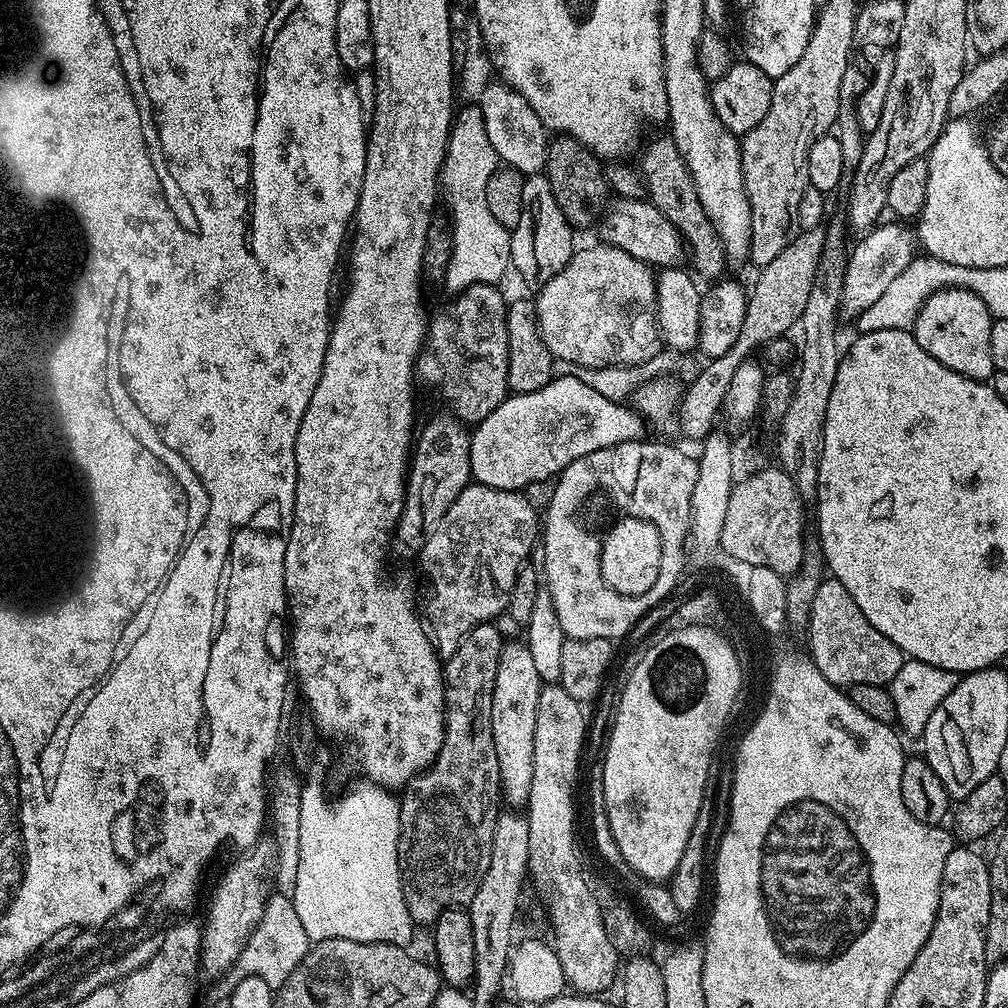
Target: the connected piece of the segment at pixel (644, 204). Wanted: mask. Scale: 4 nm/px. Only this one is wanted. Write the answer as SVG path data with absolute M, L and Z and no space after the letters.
M609 199L599 213L598 224L599 220L599 239L603 243L609 244L611 248L622 250L626 254L638 258L643 264L655 266L660 270L677 267L678 260L676 259L682 256L682 241L674 225L647 199Z

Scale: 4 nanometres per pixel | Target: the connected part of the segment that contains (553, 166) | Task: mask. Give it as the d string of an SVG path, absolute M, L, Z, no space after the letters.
M553 135L548 142L543 175L548 177L550 190L554 194L554 202L558 202L562 214L568 219L568 223L572 225L573 229L580 230L580 228L586 227L591 220L593 223L594 217L601 205L605 203L610 189L604 182L601 161L593 156L590 149L579 144L573 136Z

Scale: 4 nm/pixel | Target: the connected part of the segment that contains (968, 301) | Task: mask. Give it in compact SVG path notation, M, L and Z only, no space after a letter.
M940 288L926 298L910 331L916 337L918 346L922 346L930 358L942 362L942 366L971 380L988 382L994 375L990 354L990 326L993 319L986 302L982 302L978 294L965 288Z

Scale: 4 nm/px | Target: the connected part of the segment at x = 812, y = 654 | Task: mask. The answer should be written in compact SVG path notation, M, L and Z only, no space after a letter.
M834 578L821 579L818 590L814 594L814 602L810 606L810 614L806 625L808 631L807 655L812 664L831 684L841 690L847 690L861 684L862 686L874 686L882 684L891 685L894 674L904 665L905 655L886 634L874 630L858 610L854 598Z

